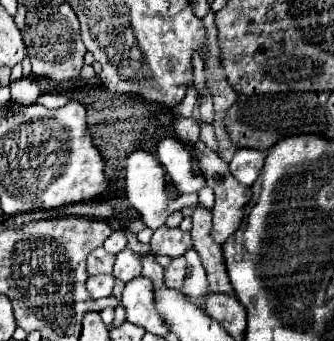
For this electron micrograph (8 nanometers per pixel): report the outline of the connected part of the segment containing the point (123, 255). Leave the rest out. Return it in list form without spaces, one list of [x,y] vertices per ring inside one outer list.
[[[121,250],[115,256],[115,266],[113,266],[113,276],[121,282],[129,282],[141,274],[141,262],[135,256],[133,250]]]

